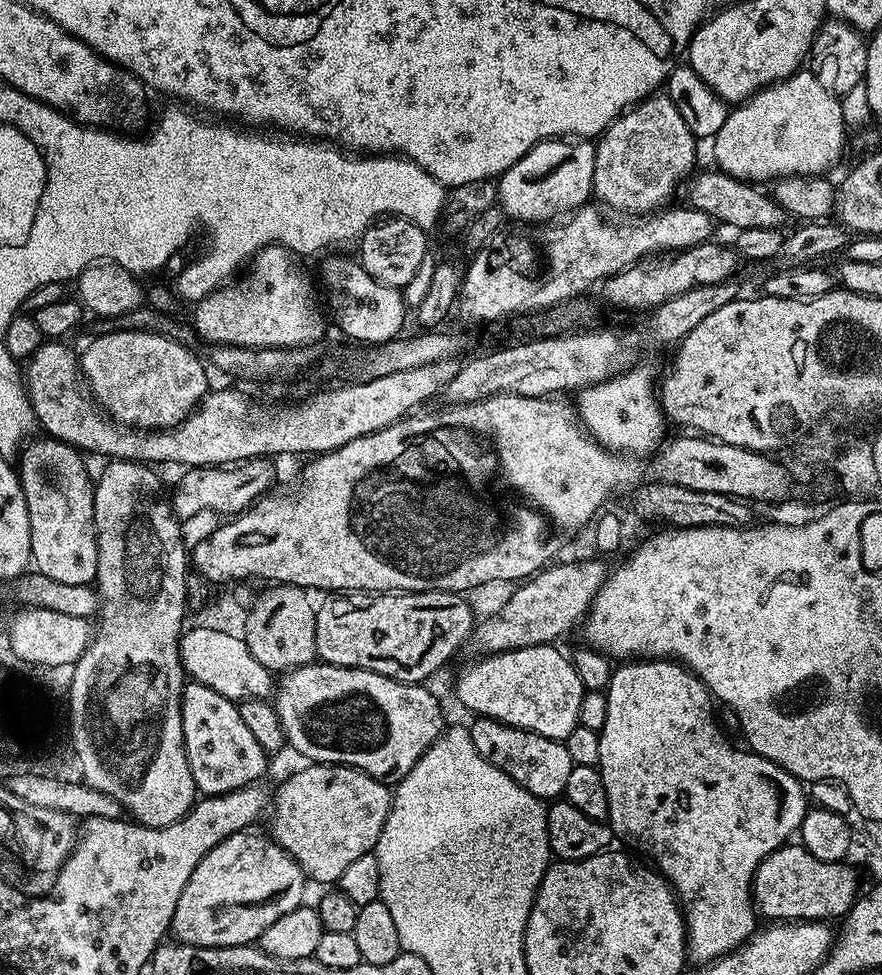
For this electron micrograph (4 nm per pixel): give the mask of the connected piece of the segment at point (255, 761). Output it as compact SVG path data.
M197 681L185 683L182 697L184 749L197 793L221 796L257 783L268 768L269 753L258 744L242 722L237 705Z

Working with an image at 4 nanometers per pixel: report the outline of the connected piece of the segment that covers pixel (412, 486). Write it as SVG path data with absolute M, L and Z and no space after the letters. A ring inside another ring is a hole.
M427 412L423 414L409 414L403 420L396 424L391 424L389 428L378 430L374 434L366 434L362 438L354 438L350 442L346 442L346 446L342 446L333 452L325 452L317 455L304 468L304 473L300 476L300 489L292 492L288 497L272 496L273 494L265 494L248 509L247 512L241 512L229 524L221 523L218 528L204 541L198 543L190 550L190 564L193 569L205 581L213 584L224 584L227 580L248 580L251 576L258 576L264 582L275 582L278 584L293 584L305 590L313 590L312 588L325 588L328 594L343 594L345 592L367 592L369 594L403 594L406 592L455 592L457 594L468 594L471 588L480 588L483 584L492 584L495 580L516 580L512 582L523 582L536 575L553 559L556 548L548 541L550 535L549 522L546 518L540 517L540 512L528 512L528 508L488 508L488 504L484 504L484 500L480 500L480 484L484 484L484 480L488 480L488 472L492 472L492 456L484 456L484 452L480 452L480 448L472 448L472 440L464 440L464 432L452 432L452 428L448 428L448 424L456 424L456 420L432 420Z

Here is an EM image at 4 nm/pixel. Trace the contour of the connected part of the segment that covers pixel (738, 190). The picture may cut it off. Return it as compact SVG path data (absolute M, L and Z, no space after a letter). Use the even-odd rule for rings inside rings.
M719 170L712 172L697 171L687 181L688 200L687 207L696 208L712 217L713 221L729 224L732 230L770 230L783 229L783 224L790 220L786 210L778 206L778 202L763 187L747 180L739 180L730 174ZM700 172L700 173L699 173Z

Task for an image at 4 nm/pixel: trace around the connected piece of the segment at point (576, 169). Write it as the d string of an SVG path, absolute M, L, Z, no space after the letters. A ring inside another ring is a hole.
M553 138L534 145L510 166L510 170L498 177L497 184L500 185L496 192L500 195L500 211L512 222L542 224L585 207L592 196L595 157L595 143L584 138L575 142L568 138Z

